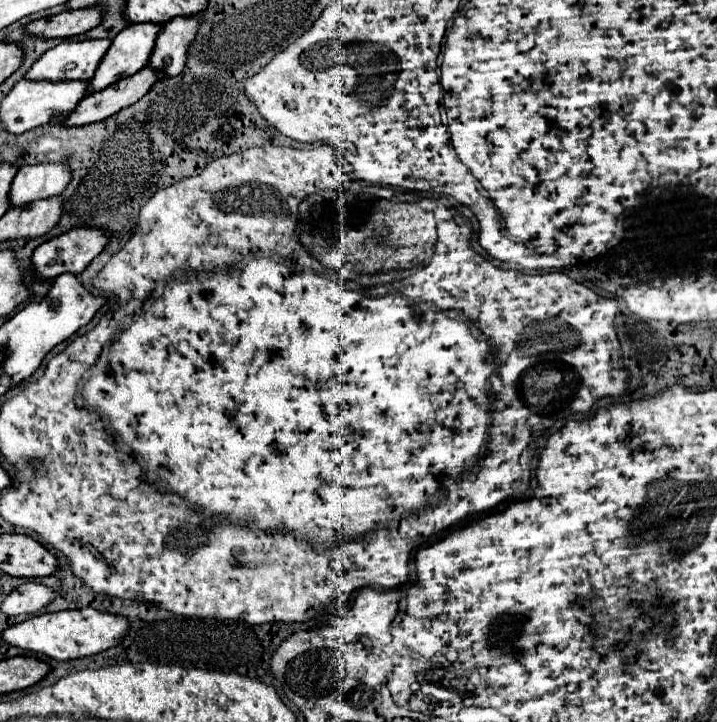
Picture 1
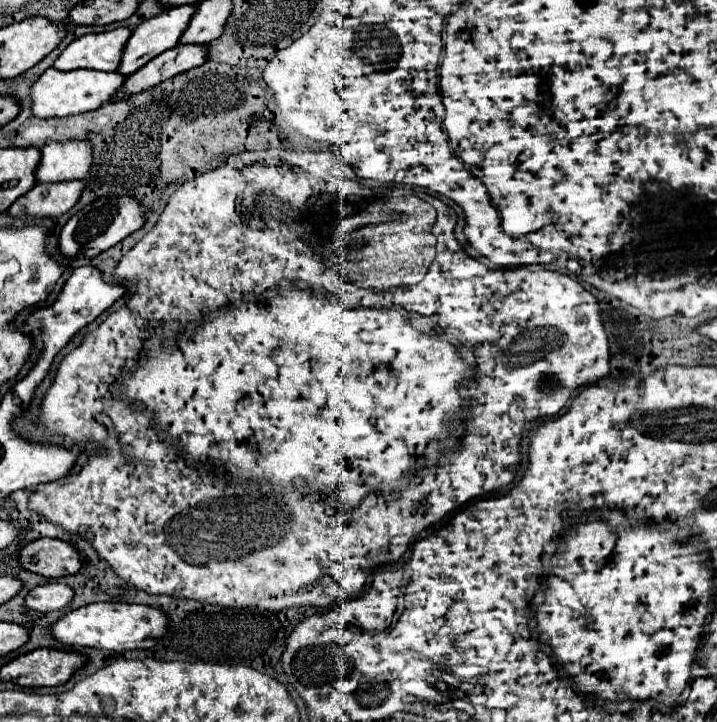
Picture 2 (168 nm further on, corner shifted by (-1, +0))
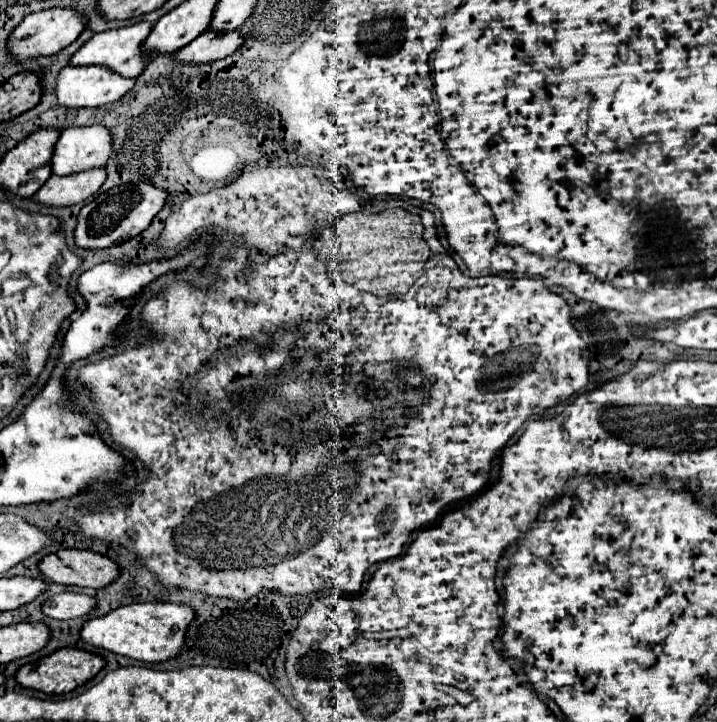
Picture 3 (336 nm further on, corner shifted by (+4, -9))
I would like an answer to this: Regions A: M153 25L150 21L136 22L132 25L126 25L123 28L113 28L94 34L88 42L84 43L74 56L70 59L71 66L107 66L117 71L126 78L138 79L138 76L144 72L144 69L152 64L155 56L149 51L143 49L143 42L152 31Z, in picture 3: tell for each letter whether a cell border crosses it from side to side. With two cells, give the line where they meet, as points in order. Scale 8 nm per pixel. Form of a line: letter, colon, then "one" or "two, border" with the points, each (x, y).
A: one

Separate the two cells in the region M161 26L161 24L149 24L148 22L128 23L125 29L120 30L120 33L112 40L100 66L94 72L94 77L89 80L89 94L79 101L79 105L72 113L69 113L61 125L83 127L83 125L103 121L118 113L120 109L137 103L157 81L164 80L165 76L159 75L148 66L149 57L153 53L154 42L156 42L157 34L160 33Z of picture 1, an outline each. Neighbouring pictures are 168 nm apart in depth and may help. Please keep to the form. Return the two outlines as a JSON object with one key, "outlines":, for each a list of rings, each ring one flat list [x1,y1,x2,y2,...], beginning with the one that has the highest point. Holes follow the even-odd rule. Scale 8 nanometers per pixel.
{"outlines":[[[148,22,128,23,125,29,120,30,94,72,94,77,89,80,89,93,106,89,115,81,138,73,144,66,148,66,161,26]],[[144,66,138,73,115,81,106,89,89,93,85,99,79,101,79,105,72,113,69,113,61,125,83,127,83,125,103,121,118,113,120,109,137,103,157,81,164,80,164,78,165,76,159,75,149,66]]]}

